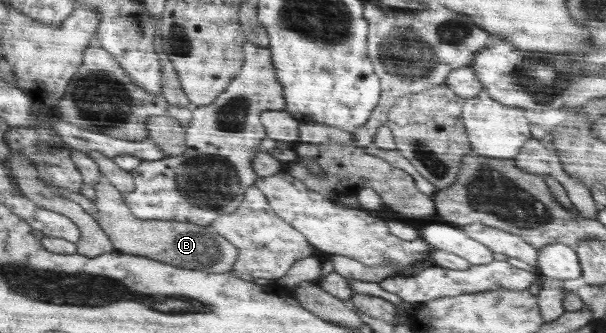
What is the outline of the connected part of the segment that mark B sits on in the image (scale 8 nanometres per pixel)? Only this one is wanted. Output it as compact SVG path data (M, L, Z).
M101 173L95 187L95 201L90 201L81 193L57 189L57 187L50 189L53 193L80 204L106 232L115 252L155 259L157 262L172 264L173 267L205 271L209 274L229 273L233 269L238 248L224 236L211 231L212 225L202 227L185 221L139 220L125 204L123 194L119 193Z

